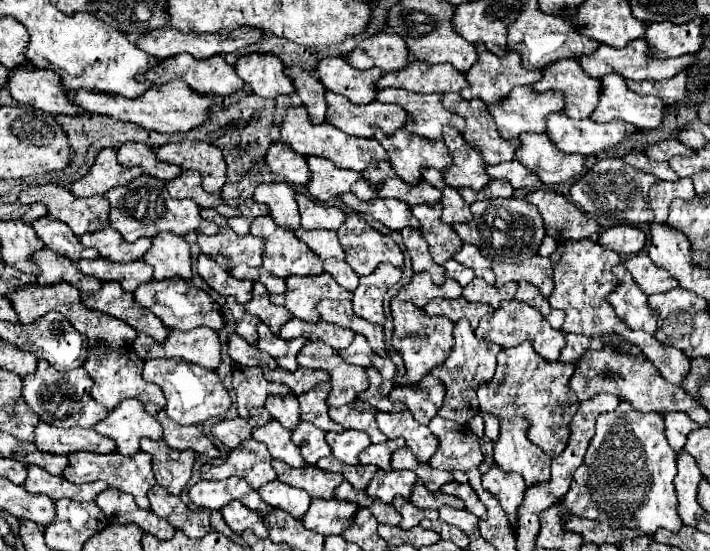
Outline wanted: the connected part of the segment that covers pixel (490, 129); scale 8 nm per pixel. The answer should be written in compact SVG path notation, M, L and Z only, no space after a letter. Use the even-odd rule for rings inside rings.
M443 93L443 105L449 111L455 111L465 119L463 139L481 153L481 159L489 165L511 161L515 149L519 147L519 139L507 141L499 137L493 117L489 115L485 103L481 99L465 101L459 93Z

